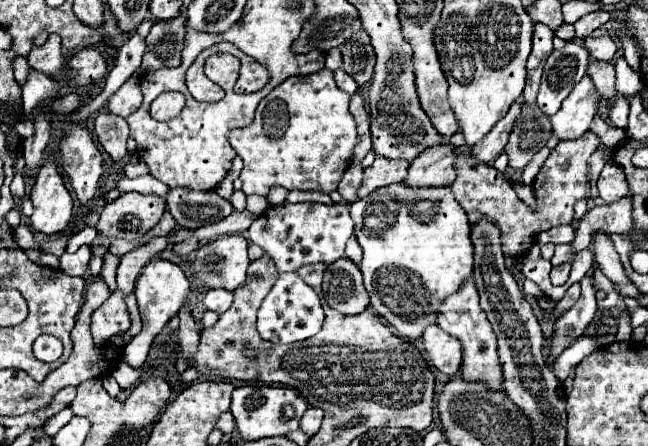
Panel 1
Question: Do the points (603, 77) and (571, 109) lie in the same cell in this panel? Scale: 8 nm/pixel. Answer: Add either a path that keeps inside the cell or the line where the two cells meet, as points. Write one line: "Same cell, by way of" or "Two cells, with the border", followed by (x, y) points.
Two cells, with the border (587, 73), (590, 75), (590, 78), (592, 78), (593, 83), (596, 85), (596, 88), (600, 93), (602, 102)

